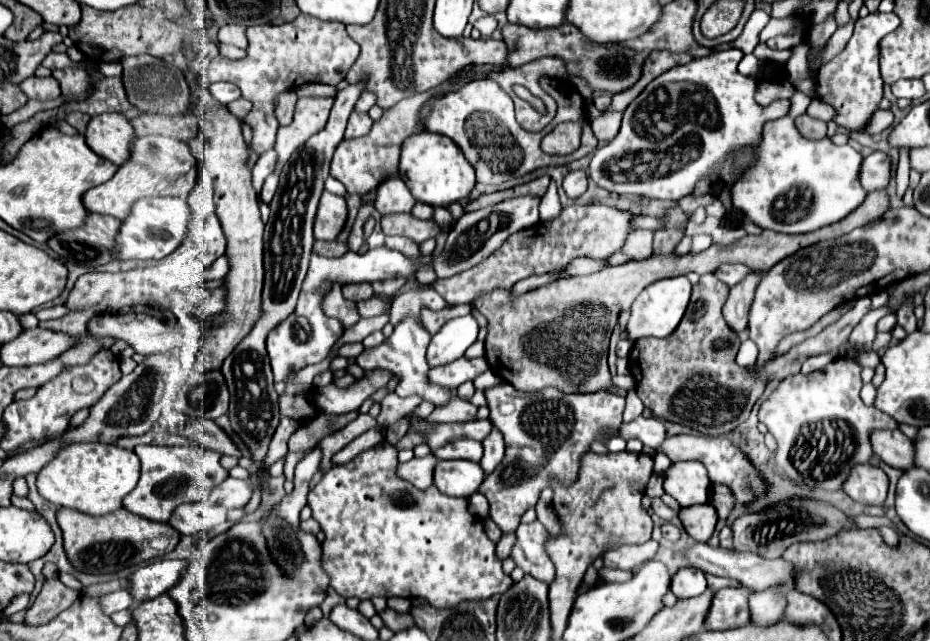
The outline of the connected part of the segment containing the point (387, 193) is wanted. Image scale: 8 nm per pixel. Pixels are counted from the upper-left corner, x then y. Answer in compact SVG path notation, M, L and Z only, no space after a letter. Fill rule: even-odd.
M398 180L398 182L386 182L386 186L378 190L378 198L374 206L382 216L388 216L388 214L412 212L414 204L416 200L410 194L408 186L404 184L404 180Z

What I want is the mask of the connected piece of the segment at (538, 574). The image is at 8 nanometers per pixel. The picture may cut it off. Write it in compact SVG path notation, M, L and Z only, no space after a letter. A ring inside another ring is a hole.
M540 520L520 524L516 530L516 544L510 556L516 562L516 566L522 568L526 574L550 584L554 580L554 564L544 550L546 534L548 532Z

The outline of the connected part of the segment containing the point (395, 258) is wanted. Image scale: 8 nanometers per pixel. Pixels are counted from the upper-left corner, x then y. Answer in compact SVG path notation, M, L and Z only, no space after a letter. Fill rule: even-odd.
M376 248L376 250L368 250L366 254L359 254L349 250L340 258L322 258L312 254L310 260L310 268L306 274L306 280L302 284L302 292L310 292L310 294L324 294L328 292L334 284L356 284L356 282L376 282L376 280L386 280L386 278L410 278L414 276L414 264L410 260L406 260L404 254L400 254L398 250L390 250L390 248Z

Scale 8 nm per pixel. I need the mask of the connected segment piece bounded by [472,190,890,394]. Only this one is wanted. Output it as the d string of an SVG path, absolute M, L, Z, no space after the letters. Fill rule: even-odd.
M878 190L870 192L866 200L840 222L834 222L810 234L790 236L766 230L758 236L744 236L730 246L714 244L704 252L684 256L650 256L640 262L626 262L620 266L604 268L590 276L564 278L520 296L516 296L510 288L496 288L472 302L472 306L488 320L486 360L490 364L490 370L500 380L512 384L520 392L538 392L548 386L564 394L606 390L614 386L606 364L608 340L614 324L620 312L630 308L634 298L652 282L684 276L688 272L706 274L718 270L722 264L746 264L756 270L770 270L774 264L798 252L800 248L812 246L820 240L834 240L838 236L844 236L850 230L880 218L888 208L890 206L886 192Z

